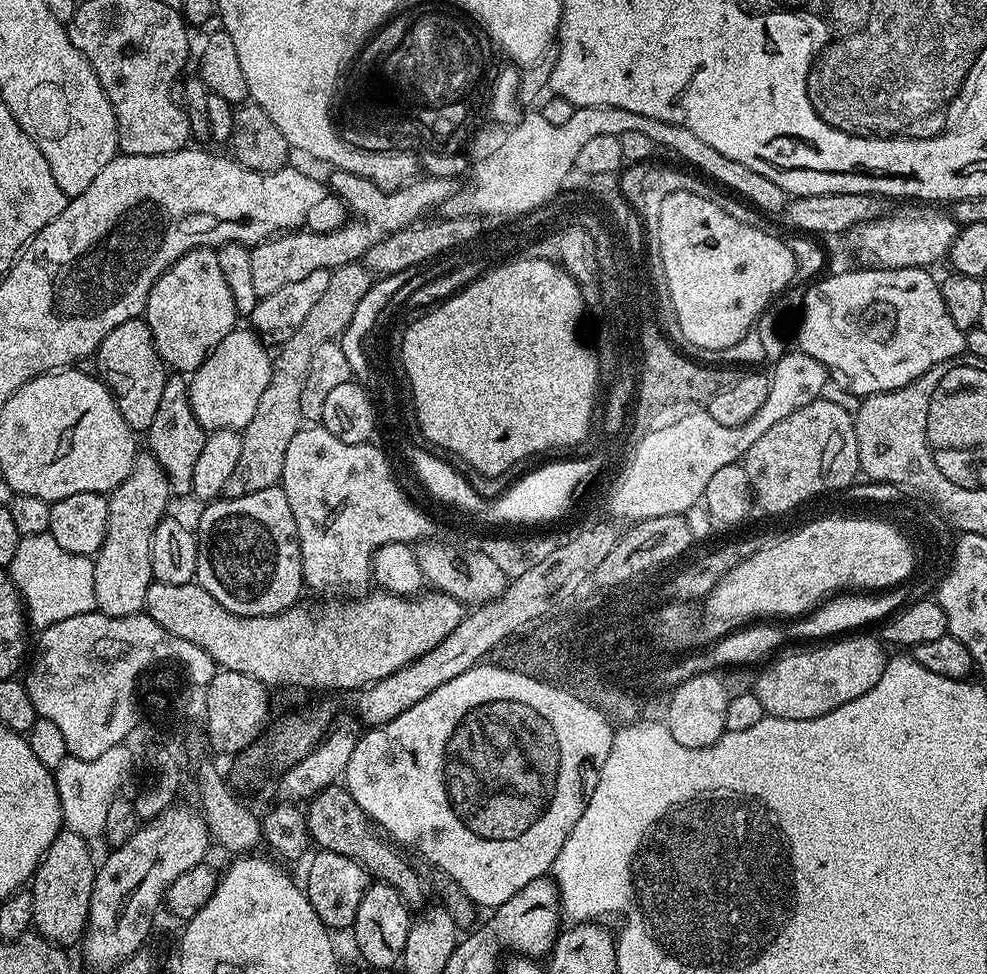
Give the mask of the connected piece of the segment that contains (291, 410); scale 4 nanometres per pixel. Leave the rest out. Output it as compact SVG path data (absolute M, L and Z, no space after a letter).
M360 262L331 269L326 291L319 296L310 314L306 314L302 326L298 326L298 330L294 330L294 334L290 334L290 338L279 345L280 353L275 353L270 386L266 386L258 401L254 418L250 418L242 430L242 454L238 457L238 466L234 466L234 474L230 474L230 479L226 481L223 491L225 497L254 494L258 490L275 488L280 484L290 438L294 438L294 434L298 434L305 423L302 418L302 390L306 387L306 373L310 370L314 350L318 350L322 342L336 340L344 333L346 326L350 326L350 318L354 318L358 302L362 302L362 294L370 290L373 282L372 273Z

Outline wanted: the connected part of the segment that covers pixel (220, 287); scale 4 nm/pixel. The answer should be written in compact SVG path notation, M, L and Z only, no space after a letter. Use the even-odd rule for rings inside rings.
M195 248L190 250L178 262L174 262L154 282L144 307L143 319L148 321L148 329L152 332L152 341L158 350L160 359L169 369L180 374L191 374L202 362L237 327L238 313L234 306L234 298L230 298L230 286L226 286L226 278L218 267L218 254L211 248Z

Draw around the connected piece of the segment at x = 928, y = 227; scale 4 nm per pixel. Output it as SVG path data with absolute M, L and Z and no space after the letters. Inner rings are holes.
M910 210L886 214L870 223L857 225L852 236L863 263L873 267L915 270L943 261L957 237L960 226L949 213L936 210Z

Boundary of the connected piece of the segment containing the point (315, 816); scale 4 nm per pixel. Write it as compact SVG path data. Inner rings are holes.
M333 786L312 797L306 804L306 817L308 839L319 851L342 854L342 858L358 862L358 866L365 868L373 881L398 890L398 894L409 906L425 903L424 880L416 873L415 866L400 853L403 851L391 839L385 838L377 831L366 813L358 806L358 802L354 802L347 787Z

